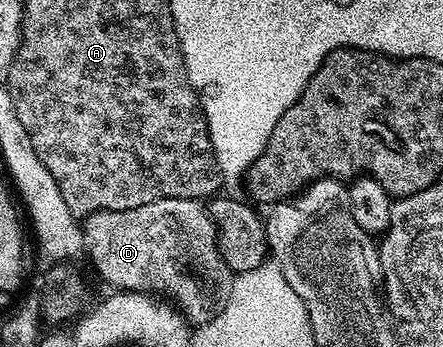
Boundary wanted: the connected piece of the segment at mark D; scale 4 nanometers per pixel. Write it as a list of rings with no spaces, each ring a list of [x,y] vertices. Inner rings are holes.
[[[157,199],[155,203],[144,204],[143,206],[132,208],[127,211],[103,211],[86,217],[82,223],[82,232],[84,234],[83,250],[86,251],[90,260],[97,268],[100,276],[109,284],[111,288],[118,291],[126,292],[160,292],[167,290],[176,305],[180,308],[186,320],[192,325],[205,327],[210,324],[223,312],[227,301],[230,297],[231,286],[233,285],[234,273],[229,269],[227,264],[221,260],[217,244],[217,228],[212,218],[208,215],[204,203],[200,200],[193,199]]]

